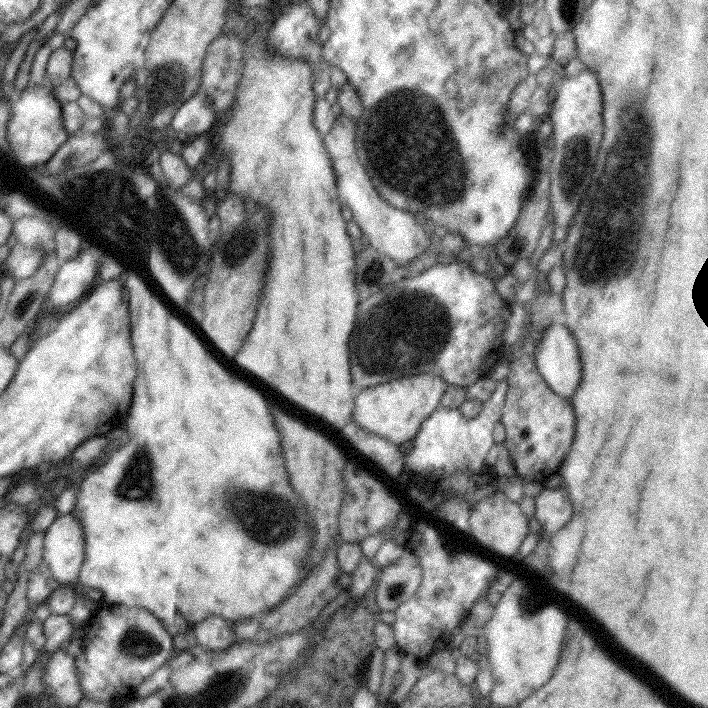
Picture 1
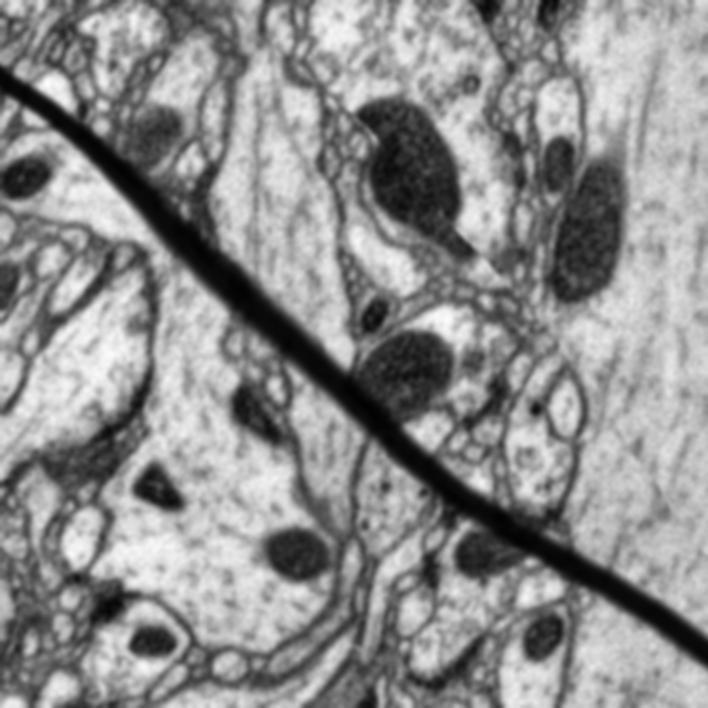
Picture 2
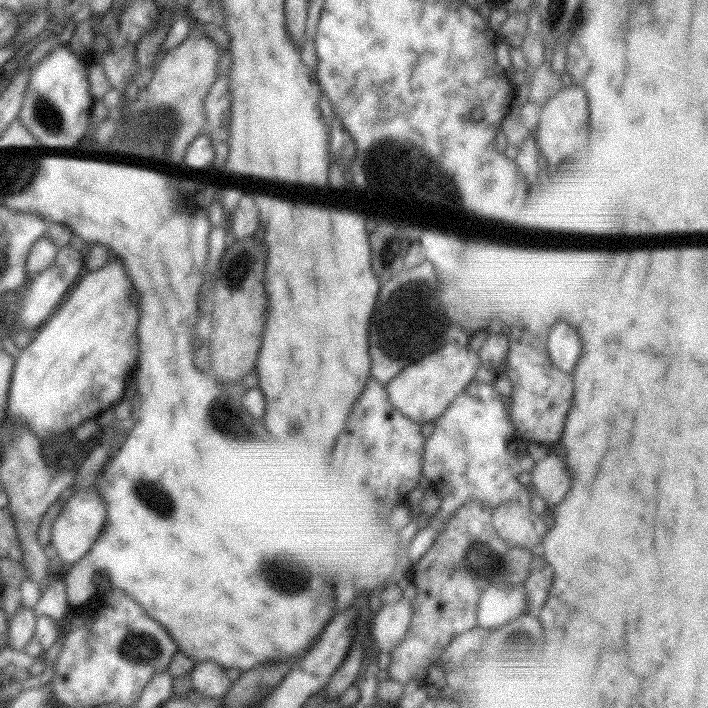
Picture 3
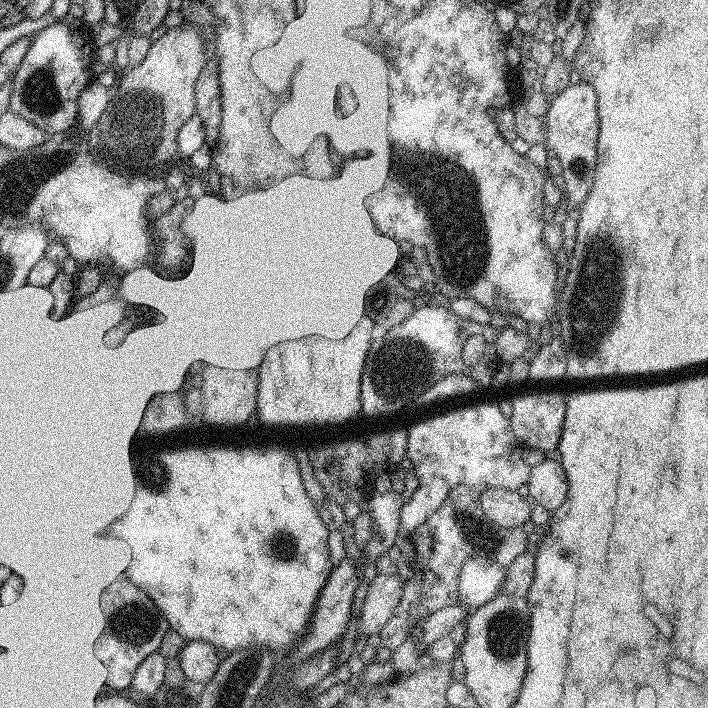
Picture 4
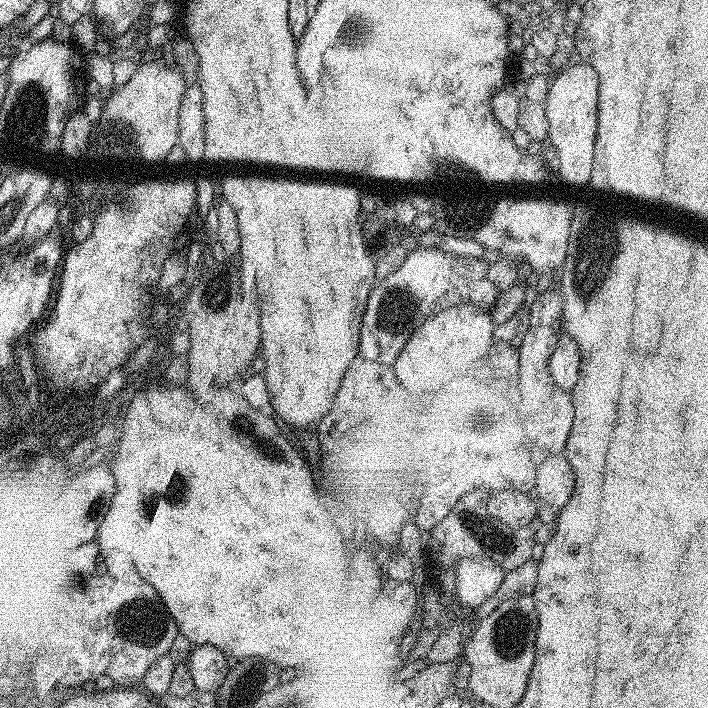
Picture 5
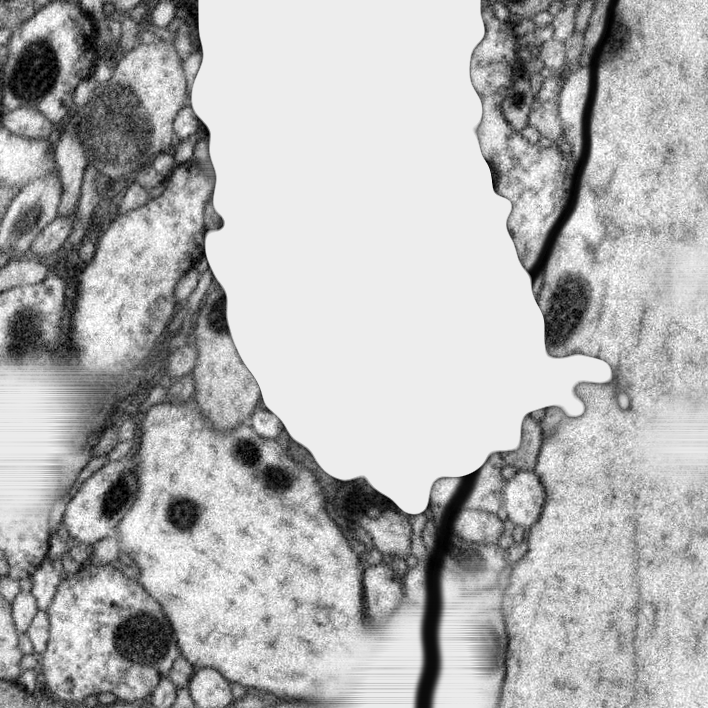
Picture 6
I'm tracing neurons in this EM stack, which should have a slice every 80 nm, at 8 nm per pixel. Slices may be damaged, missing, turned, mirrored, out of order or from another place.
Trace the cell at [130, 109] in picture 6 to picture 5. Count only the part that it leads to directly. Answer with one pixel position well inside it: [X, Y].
[128, 151]

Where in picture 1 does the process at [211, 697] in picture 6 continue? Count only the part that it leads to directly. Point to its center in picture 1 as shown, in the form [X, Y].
[214, 633]

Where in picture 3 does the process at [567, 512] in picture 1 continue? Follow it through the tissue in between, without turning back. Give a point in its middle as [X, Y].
[551, 477]

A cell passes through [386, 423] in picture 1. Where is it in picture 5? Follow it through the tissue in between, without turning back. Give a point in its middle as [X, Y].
[450, 342]

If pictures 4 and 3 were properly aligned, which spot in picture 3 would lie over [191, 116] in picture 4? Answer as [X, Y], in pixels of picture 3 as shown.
[193, 136]

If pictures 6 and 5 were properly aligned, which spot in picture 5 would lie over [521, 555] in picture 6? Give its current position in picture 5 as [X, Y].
[550, 539]

